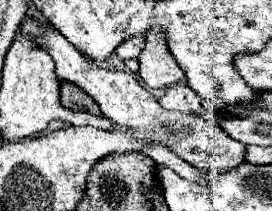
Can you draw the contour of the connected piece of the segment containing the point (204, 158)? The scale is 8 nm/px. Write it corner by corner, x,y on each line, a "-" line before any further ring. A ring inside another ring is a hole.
26,18
24,26
20,26
22,34
30,34
40,42
40,46
46,46
50,56
56,62
56,76
60,80
70,80
76,86
80,86
86,94
90,94
96,104
102,110
102,116
112,120
114,124
128,126
132,130
144,130
158,136
158,142
164,144
172,154
182,158
194,168
208,170
212,174
222,174
226,170
234,170
244,162
246,146
232,140
228,134
224,134
218,126
208,122
204,116
188,116
188,114
176,114
164,110
158,100
134,78
132,72
118,72
118,70
106,70
88,60
84,54
80,54
64,36
60,36
56,30
48,30
40,22

